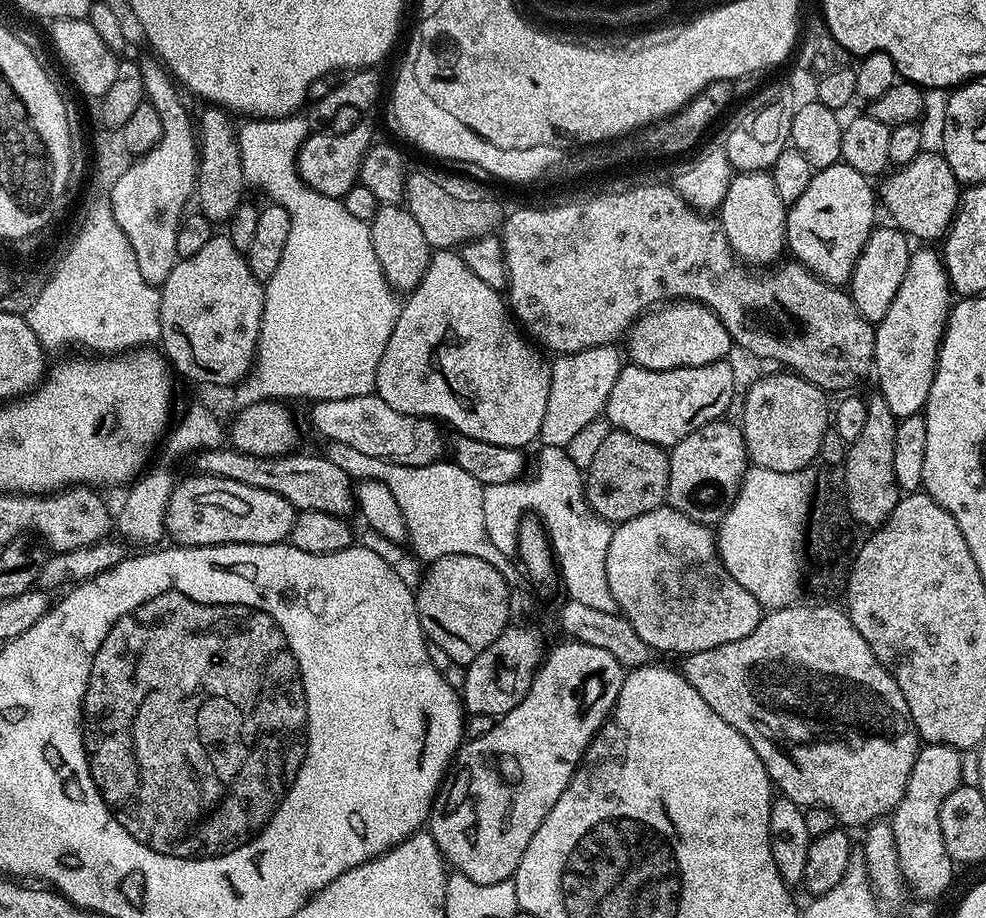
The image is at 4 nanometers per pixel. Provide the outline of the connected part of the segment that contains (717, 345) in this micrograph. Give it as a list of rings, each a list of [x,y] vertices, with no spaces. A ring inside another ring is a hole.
[[[676,298],[647,309],[627,329],[627,340],[631,359],[638,367],[650,370],[709,364],[725,359],[729,355],[727,352],[734,348],[728,325],[723,324],[711,308],[687,298]]]

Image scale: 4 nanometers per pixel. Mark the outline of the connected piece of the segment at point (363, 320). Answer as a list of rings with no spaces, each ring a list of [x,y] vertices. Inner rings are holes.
[[[293,114],[274,118],[273,120],[262,120],[259,118],[248,118],[239,125],[236,141],[240,146],[240,157],[242,158],[242,174],[245,185],[249,189],[261,188],[268,195],[267,199],[274,204],[280,204],[290,214],[290,234],[286,236],[286,246],[282,250],[282,258],[278,262],[278,268],[274,274],[263,285],[264,306],[260,310],[260,331],[256,334],[254,345],[254,367],[250,372],[250,380],[253,380],[261,388],[263,395],[268,398],[284,398],[280,396],[292,396],[295,392],[305,392],[309,401],[318,400],[345,400],[355,396],[367,396],[375,389],[376,371],[378,362],[382,362],[382,350],[386,350],[386,342],[390,342],[390,334],[394,330],[394,322],[398,318],[402,304],[397,293],[386,282],[382,274],[382,268],[378,266],[378,258],[374,254],[372,245],[372,229],[369,221],[359,220],[347,206],[343,199],[335,196],[327,196],[308,185],[308,181],[298,174],[298,161],[300,159],[300,148],[310,135],[308,120],[304,114]]]

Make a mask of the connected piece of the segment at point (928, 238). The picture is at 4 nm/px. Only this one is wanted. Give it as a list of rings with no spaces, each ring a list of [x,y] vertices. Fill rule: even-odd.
[[[921,151],[908,164],[897,167],[884,182],[882,204],[888,207],[892,215],[891,223],[895,227],[909,237],[917,236],[920,242],[936,242],[932,240],[939,241],[947,235],[957,214],[962,185],[944,161],[943,155]]]

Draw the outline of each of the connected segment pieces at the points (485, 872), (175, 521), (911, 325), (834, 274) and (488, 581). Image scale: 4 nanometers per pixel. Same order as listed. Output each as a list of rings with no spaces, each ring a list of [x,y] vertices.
[[[575,642],[564,643],[568,644],[560,644],[553,652],[551,649],[547,653],[546,659],[537,673],[536,681],[526,694],[526,698],[522,698],[522,702],[518,702],[518,706],[514,706],[514,710],[510,710],[506,715],[499,717],[488,734],[482,734],[481,737],[476,739],[469,739],[461,747],[460,751],[456,753],[454,771],[451,773],[447,783],[437,792],[436,800],[432,804],[430,831],[434,842],[443,859],[449,865],[452,863],[456,867],[453,869],[459,875],[470,878],[470,882],[489,884],[490,882],[511,880],[515,877],[518,870],[518,862],[522,862],[522,854],[526,854],[526,846],[530,846],[530,838],[534,838],[534,833],[537,832],[538,826],[542,826],[542,822],[546,822],[546,814],[550,814],[550,810],[554,810],[554,802],[558,802],[558,798],[562,798],[562,790],[566,790],[566,786],[571,782],[572,776],[576,773],[577,768],[580,767],[580,761],[584,753],[587,752],[588,745],[592,743],[596,733],[599,732],[600,727],[608,719],[613,706],[616,705],[616,699],[620,693],[621,686],[624,684],[626,675],[624,665],[614,658],[614,654],[610,654],[606,650],[598,650],[598,646]]]
[[[195,474],[185,480],[177,479],[166,506],[163,531],[173,545],[185,548],[209,548],[219,544],[279,544],[288,540],[290,530],[296,521],[297,509],[292,507],[286,498],[274,494],[265,488],[246,486],[222,476],[205,476]]]
[[[920,246],[908,257],[906,272],[890,310],[875,325],[876,358],[874,376],[880,379],[878,391],[884,395],[897,418],[915,415],[928,403],[930,386],[936,373],[940,340],[948,324],[948,314],[954,303],[954,289],[939,251],[932,246]]]
[[[843,162],[835,164],[834,166],[826,166],[825,168],[813,171],[809,186],[807,186],[805,191],[803,191],[802,196],[788,208],[787,247],[790,249],[790,252],[793,252],[793,254],[796,255],[798,259],[800,259],[797,261],[799,261],[803,267],[807,268],[809,272],[814,273],[814,275],[816,275],[816,277],[820,280],[825,280],[828,284],[844,286],[847,285],[849,281],[851,281],[852,271],[858,262],[858,254],[862,254],[862,246],[866,246],[868,236],[871,234],[874,225],[877,223],[876,204],[878,208],[878,196],[877,193],[876,196],[874,193],[872,193],[872,184],[873,181],[869,179],[869,177],[858,174],[858,170],[854,170],[851,166]]]
[[[470,554],[439,557],[425,568],[420,585],[414,588],[422,630],[435,647],[467,666],[509,627],[509,581],[494,566]]]

